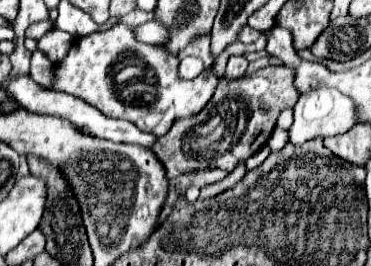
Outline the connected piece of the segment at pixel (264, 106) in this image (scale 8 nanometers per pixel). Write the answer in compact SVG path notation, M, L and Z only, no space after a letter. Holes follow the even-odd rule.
M267 66L251 76L243 76L237 80L219 80L213 98L197 116L175 122L169 134L157 138L157 142L151 146L151 152L163 164L167 178L175 178L179 174L207 166L217 166L231 172L239 162L245 162L249 156L261 150L273 134L279 112L285 108L293 108L299 98L299 90L295 88L293 80L295 70L289 66ZM241 100L247 104L249 110L247 128L243 134Z

